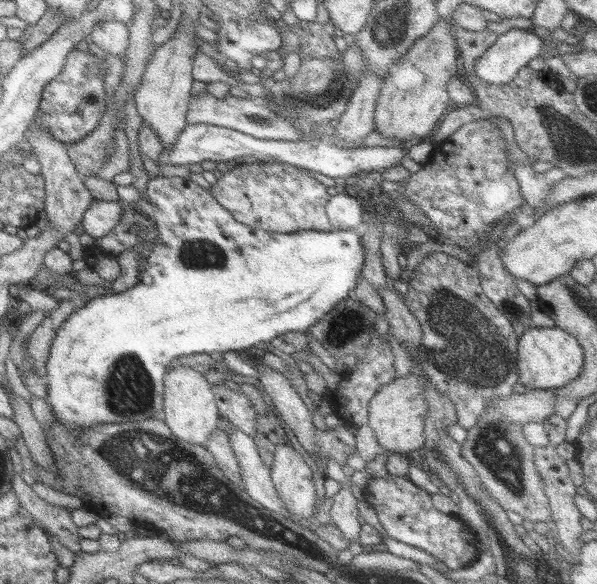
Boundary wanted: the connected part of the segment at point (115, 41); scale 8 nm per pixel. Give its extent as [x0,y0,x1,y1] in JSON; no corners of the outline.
[88,21,128,56]

